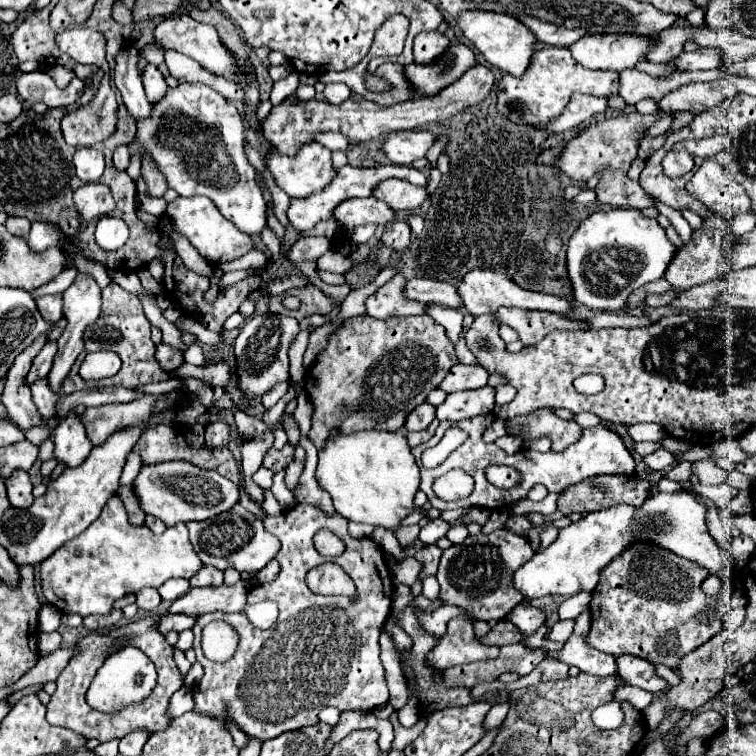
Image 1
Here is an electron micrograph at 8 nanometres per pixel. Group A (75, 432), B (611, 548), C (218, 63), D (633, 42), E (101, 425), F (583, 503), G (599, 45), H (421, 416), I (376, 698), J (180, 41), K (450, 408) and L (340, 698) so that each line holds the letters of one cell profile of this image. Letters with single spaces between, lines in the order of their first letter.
A
B
C J
D G
E
F
H
I L
K

